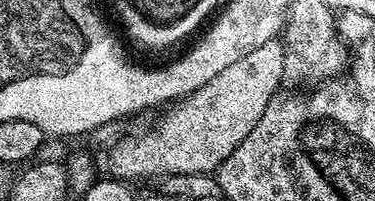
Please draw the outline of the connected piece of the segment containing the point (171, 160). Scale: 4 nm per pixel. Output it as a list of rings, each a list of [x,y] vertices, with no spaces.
[[[274,38],[266,41],[266,45],[258,45],[254,53],[246,53],[242,61],[234,61],[230,69],[222,69],[202,89],[179,100],[169,110],[173,111],[162,116],[145,135],[137,139],[124,137],[113,144],[108,159],[111,174],[132,185],[139,179],[159,181],[174,173],[213,174],[246,141],[250,129],[262,121],[266,105],[270,105],[284,82],[284,45]]]

